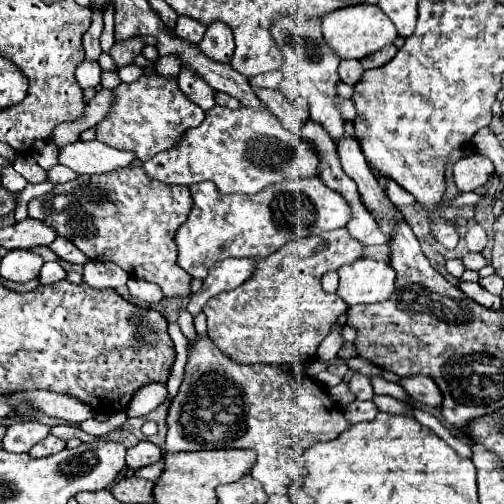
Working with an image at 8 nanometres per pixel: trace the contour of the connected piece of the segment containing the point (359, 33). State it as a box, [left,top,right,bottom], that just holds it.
[322,4,398,60]

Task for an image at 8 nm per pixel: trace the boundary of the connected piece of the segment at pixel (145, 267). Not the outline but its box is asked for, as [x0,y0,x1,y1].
[28,166,192,300]

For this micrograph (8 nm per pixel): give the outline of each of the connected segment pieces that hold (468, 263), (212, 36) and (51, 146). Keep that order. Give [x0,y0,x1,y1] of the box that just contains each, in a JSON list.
[[462,252,488,270],[196,22,234,64],[32,140,58,170]]

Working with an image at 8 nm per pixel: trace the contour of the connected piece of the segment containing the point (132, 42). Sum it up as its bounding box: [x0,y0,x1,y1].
[110,36,144,68]

